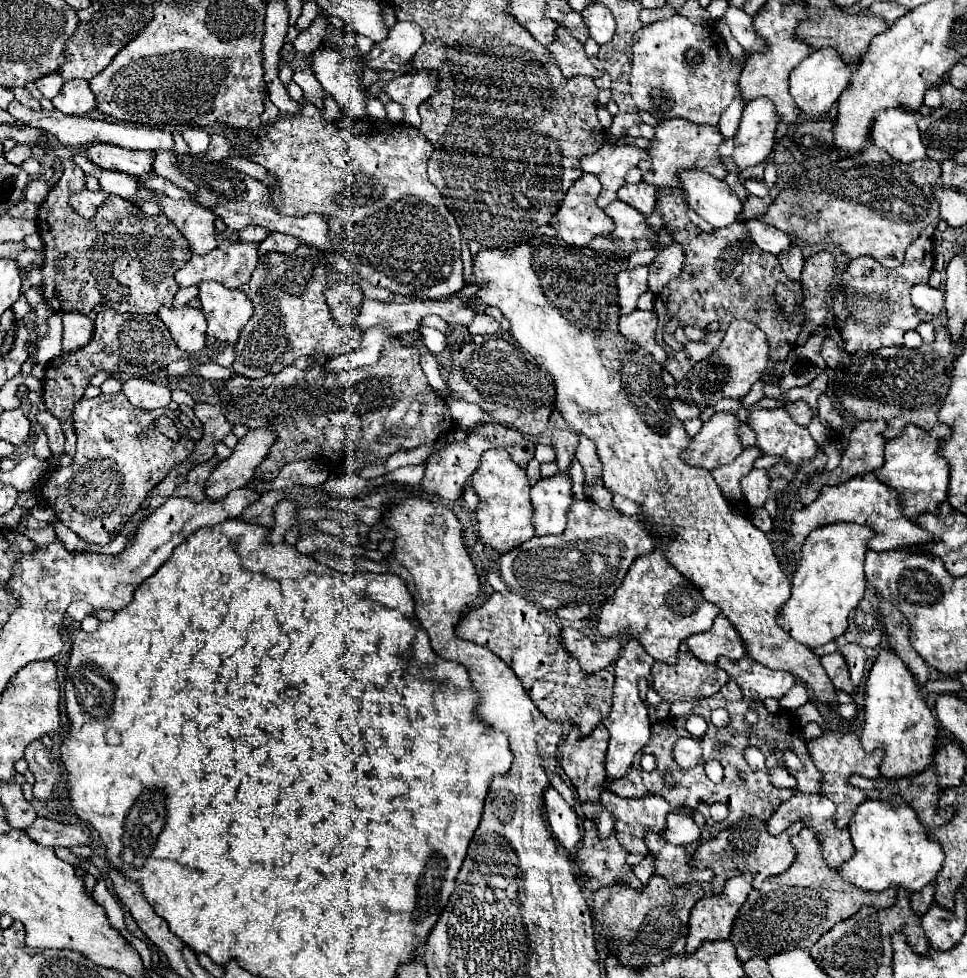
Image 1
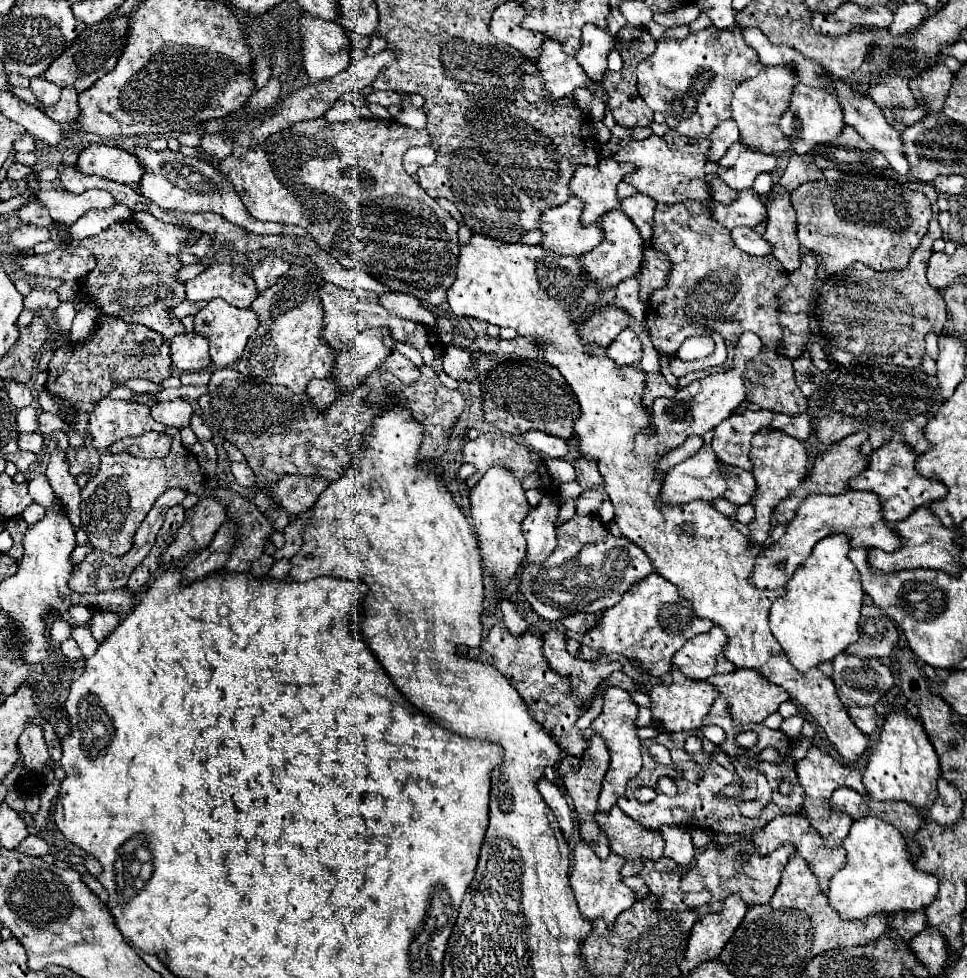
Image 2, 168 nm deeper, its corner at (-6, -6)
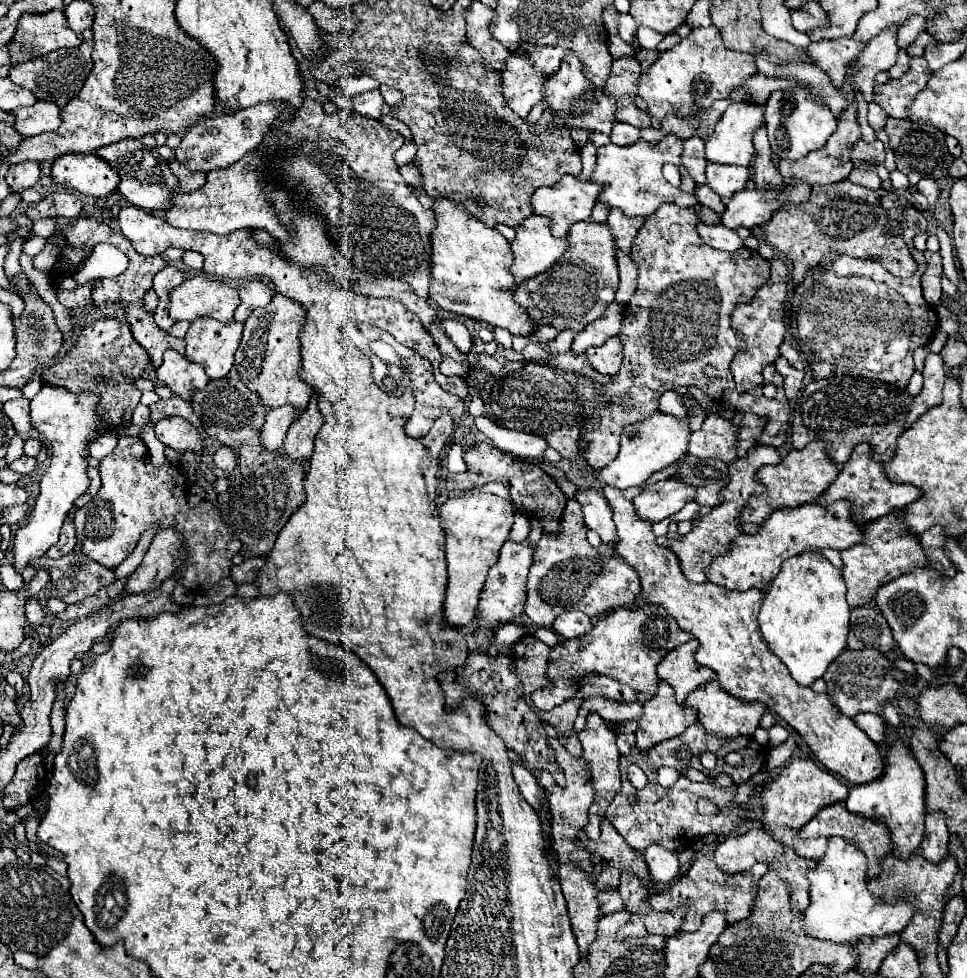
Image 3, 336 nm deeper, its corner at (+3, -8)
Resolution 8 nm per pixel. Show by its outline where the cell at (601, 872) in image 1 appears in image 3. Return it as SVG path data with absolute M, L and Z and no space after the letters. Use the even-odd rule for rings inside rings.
M560 864L558 866L558 880L562 886L562 894L568 906L570 926L576 936L580 956L586 956L588 944L596 938L600 902L598 890L594 886L592 876L584 874L574 864Z

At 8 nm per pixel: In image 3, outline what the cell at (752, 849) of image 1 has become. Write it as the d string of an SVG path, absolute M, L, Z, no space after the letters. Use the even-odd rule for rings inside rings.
M702 856L698 858L692 868L688 870L686 876L682 876L680 880L672 882L668 886L666 892L662 892L658 898L656 894L648 898L652 910L674 910L678 906L686 906L686 914L684 914L684 922L682 922L682 932L692 932L700 926L700 920L708 914L708 912L724 912L726 914L726 922L728 924L734 924L734 922L740 922L744 918L750 916L750 902L754 902L756 898L756 888L758 888L758 880L768 872L770 868L764 864L764 862L758 862L754 864L750 870L742 872L742 874L734 874L734 876L726 876L722 874L716 866L714 866L714 860L708 858L708 856Z

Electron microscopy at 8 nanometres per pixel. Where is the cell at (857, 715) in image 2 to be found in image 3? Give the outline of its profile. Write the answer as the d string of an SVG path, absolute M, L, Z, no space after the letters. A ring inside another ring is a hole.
M858 714L858 718L854 718L854 722L858 724L860 730L864 730L876 744L884 742L884 734L886 734L886 720L878 714Z

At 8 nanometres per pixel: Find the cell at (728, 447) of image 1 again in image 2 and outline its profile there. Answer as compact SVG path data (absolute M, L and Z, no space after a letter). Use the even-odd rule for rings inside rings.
M711 444L701 446L691 458L673 466L663 482L661 500L665 504L685 504L691 500L715 500L727 490L721 476L721 462Z

